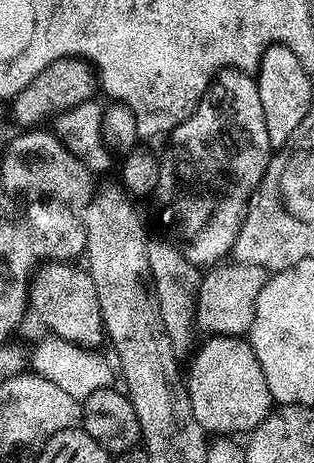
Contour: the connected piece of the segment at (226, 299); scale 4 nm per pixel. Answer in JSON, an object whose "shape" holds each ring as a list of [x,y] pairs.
{"shape":[[[221,262],[210,267],[202,275],[198,288],[196,327],[205,334],[244,337],[253,325],[255,306],[266,279],[264,268],[250,264]]]}

